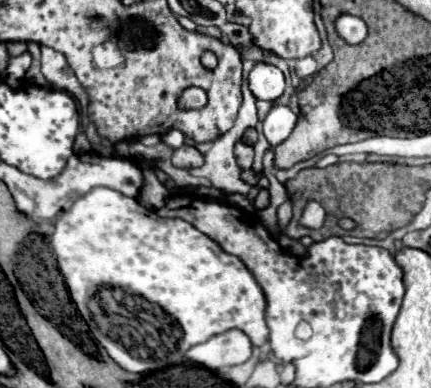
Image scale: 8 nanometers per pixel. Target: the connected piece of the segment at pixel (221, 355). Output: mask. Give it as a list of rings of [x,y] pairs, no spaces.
[[[231,329],[215,335],[205,343],[199,343],[187,351],[187,359],[199,363],[211,371],[245,363],[251,357],[251,341],[243,331]]]

